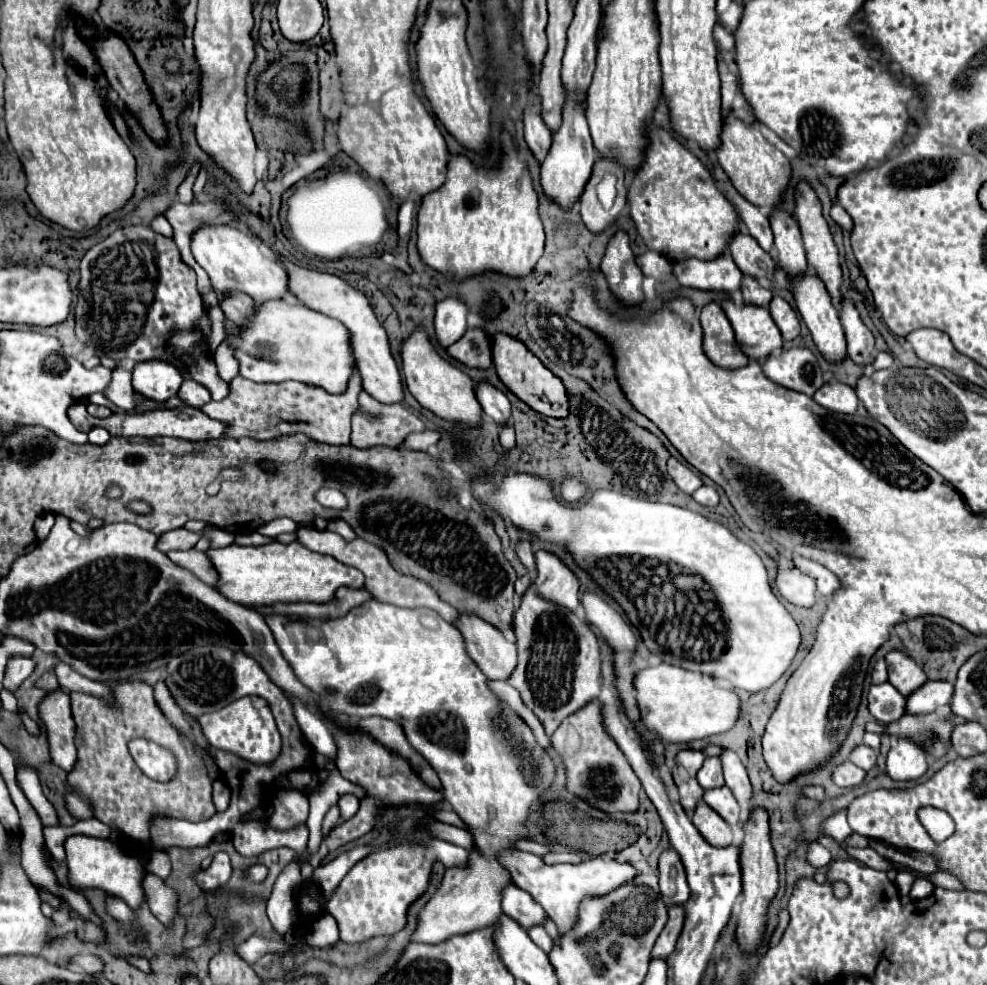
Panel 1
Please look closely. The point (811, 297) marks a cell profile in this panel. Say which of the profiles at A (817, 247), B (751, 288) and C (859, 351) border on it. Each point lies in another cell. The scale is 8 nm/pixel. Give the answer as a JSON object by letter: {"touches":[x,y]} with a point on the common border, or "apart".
{"A":{"touches":[824,286]},"B":"apart","C":{"touches":[843,330]}}

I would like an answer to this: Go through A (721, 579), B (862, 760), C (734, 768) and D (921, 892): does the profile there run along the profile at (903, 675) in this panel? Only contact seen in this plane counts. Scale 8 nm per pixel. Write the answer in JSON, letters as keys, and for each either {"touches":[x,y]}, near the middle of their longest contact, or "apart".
{"A":"apart","B":"apart","C":"apart","D":"apart"}

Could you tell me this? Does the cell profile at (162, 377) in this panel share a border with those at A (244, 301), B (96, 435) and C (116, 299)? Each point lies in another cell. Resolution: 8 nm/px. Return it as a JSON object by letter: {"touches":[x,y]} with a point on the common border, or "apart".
{"A":"apart","B":"apart","C":{"touches":[161,359]}}

